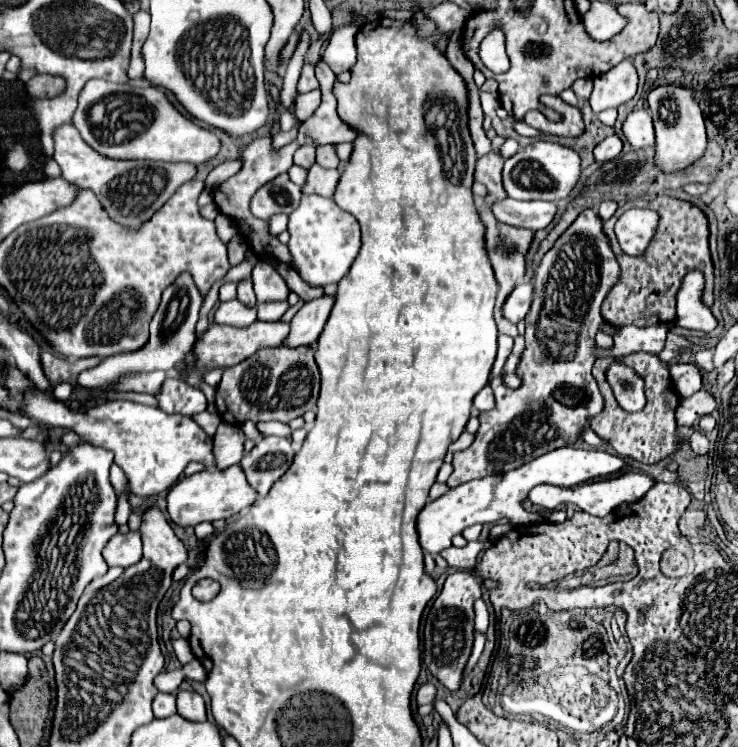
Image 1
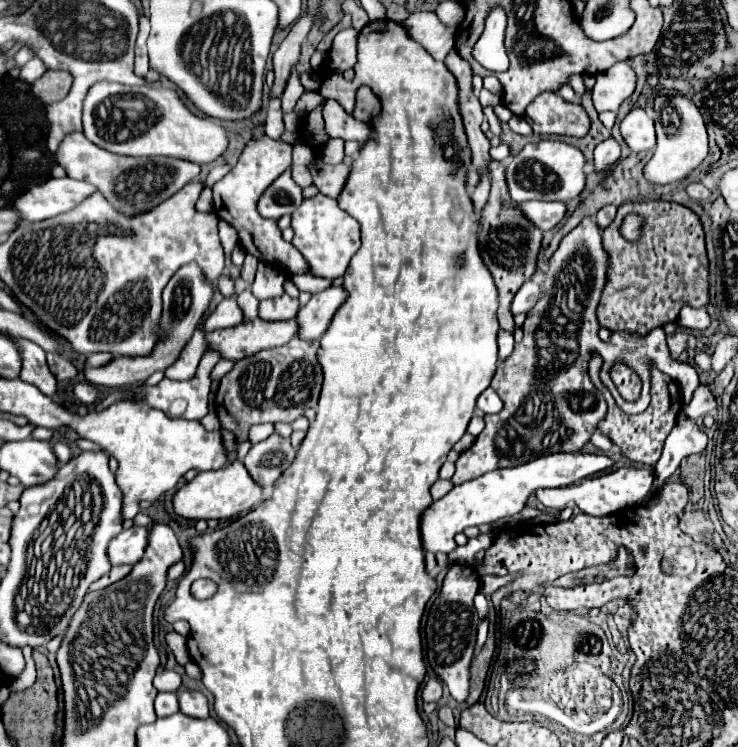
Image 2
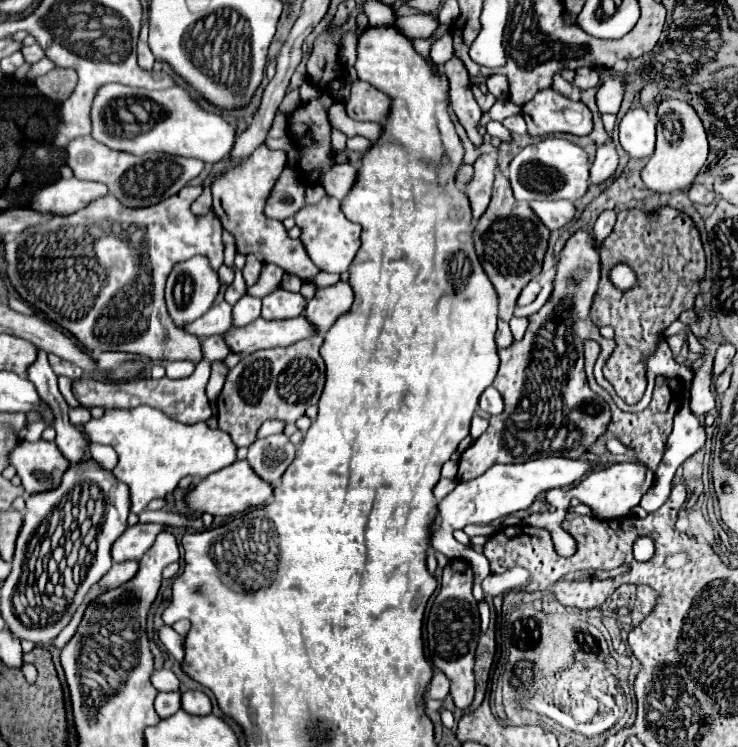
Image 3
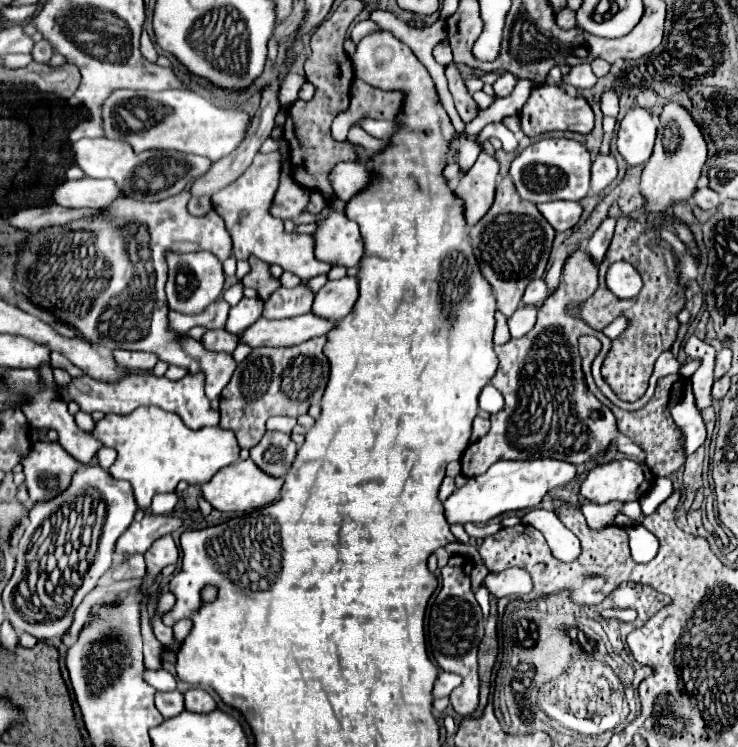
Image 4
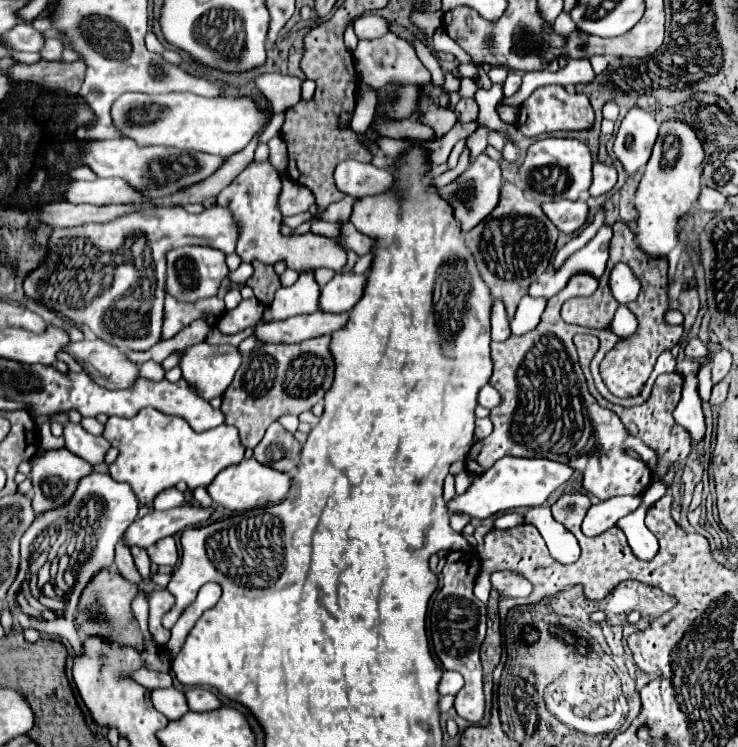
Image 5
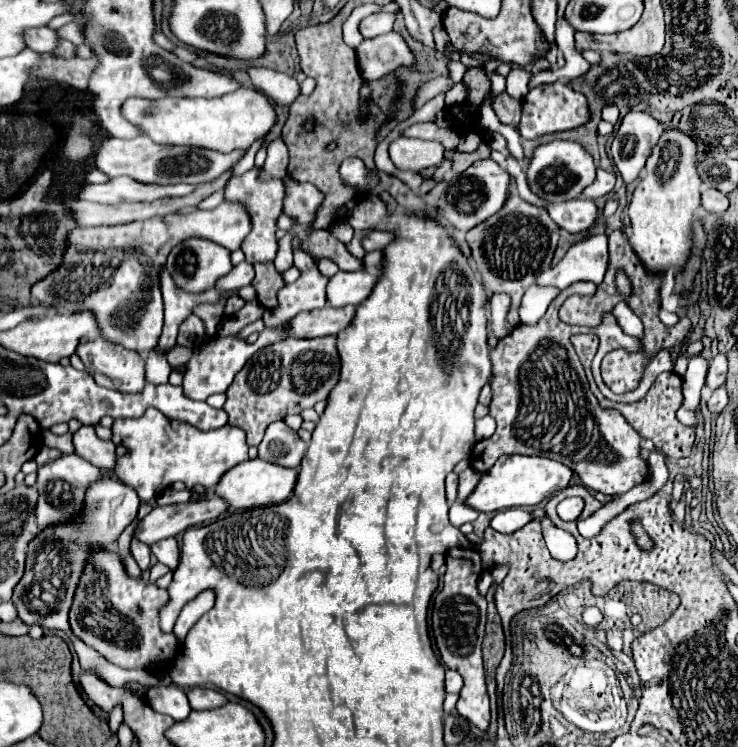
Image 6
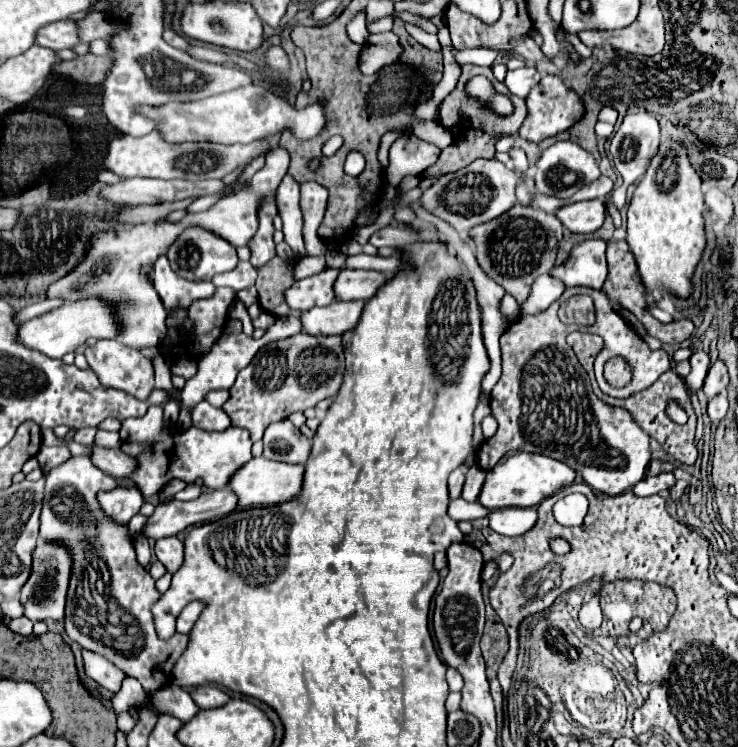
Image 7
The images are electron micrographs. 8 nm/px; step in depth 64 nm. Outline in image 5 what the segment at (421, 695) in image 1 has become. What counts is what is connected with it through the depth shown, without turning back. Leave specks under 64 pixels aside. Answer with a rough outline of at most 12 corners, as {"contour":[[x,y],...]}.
{"contour":[[444,672],[438,694],[456,694],[464,686],[458,672]]}

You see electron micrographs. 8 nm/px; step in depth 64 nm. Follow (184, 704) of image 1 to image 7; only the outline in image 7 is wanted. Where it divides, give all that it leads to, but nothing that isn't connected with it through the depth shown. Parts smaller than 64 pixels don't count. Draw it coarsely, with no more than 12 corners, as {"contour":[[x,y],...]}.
{"contour":[[198,686],[190,696],[198,708],[218,708],[230,700],[224,690]]}

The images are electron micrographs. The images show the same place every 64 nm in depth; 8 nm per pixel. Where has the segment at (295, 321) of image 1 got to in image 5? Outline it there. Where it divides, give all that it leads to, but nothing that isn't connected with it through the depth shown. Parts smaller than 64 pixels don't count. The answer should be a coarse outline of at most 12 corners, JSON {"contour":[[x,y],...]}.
{"contour":[[336,274],[320,290],[318,310],[350,312],[364,274]]}

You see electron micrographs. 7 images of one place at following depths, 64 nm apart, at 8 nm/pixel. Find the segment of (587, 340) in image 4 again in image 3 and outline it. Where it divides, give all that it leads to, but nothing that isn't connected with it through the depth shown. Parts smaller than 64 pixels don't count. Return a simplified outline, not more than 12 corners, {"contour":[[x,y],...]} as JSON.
{"contour":[[586,344],[586,376],[594,378],[592,368],[598,360],[598,344]]}

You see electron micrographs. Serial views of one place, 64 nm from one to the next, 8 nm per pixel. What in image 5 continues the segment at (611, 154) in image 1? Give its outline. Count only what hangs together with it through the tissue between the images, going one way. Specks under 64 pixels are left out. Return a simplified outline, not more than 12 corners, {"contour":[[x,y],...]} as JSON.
{"contour":[[594,162],[590,196],[612,190],[618,172],[612,164]]}

